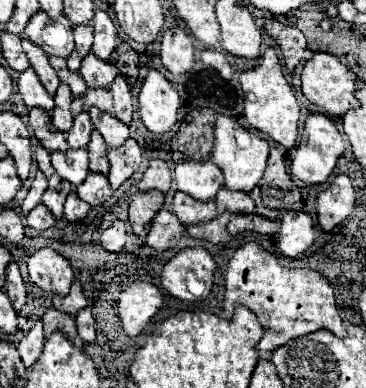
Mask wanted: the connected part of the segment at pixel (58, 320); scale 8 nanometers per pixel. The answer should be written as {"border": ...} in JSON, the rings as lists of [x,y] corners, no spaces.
{"border":[[[46,308],[46,310],[44,310],[44,316],[42,316],[42,322],[44,322],[44,336],[46,336],[46,338],[48,338],[54,330],[62,330],[74,344],[82,346],[78,334],[76,334],[74,318],[70,318],[66,312],[56,310],[56,308]]]}

